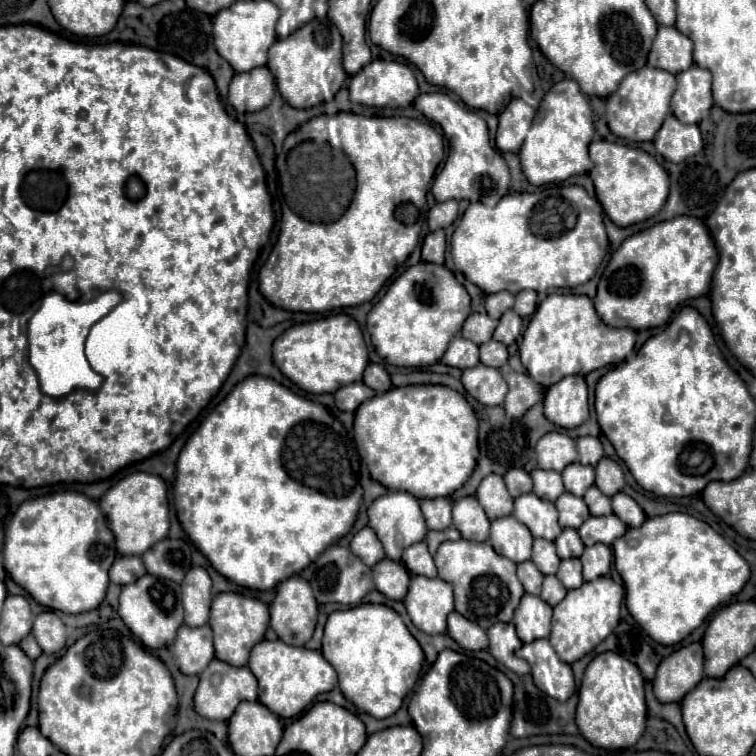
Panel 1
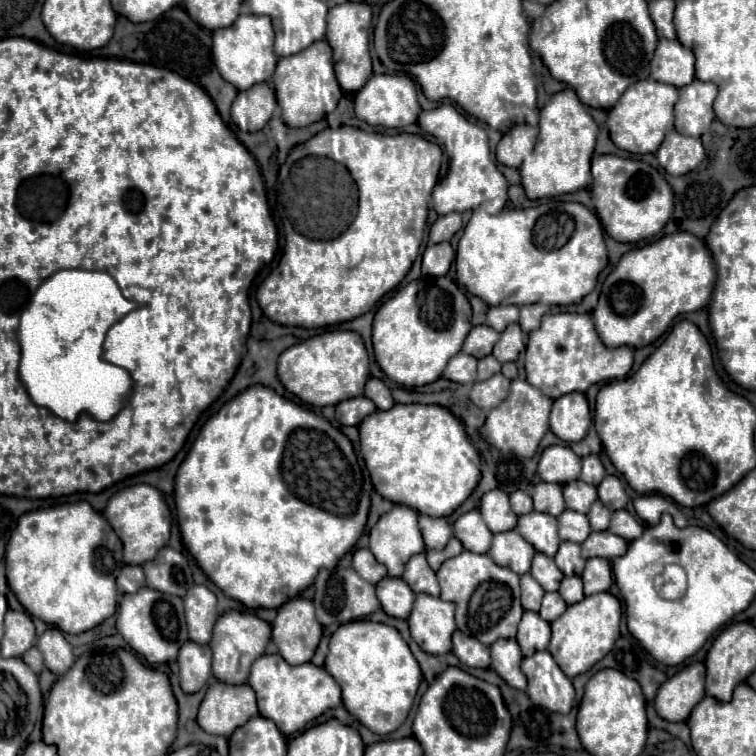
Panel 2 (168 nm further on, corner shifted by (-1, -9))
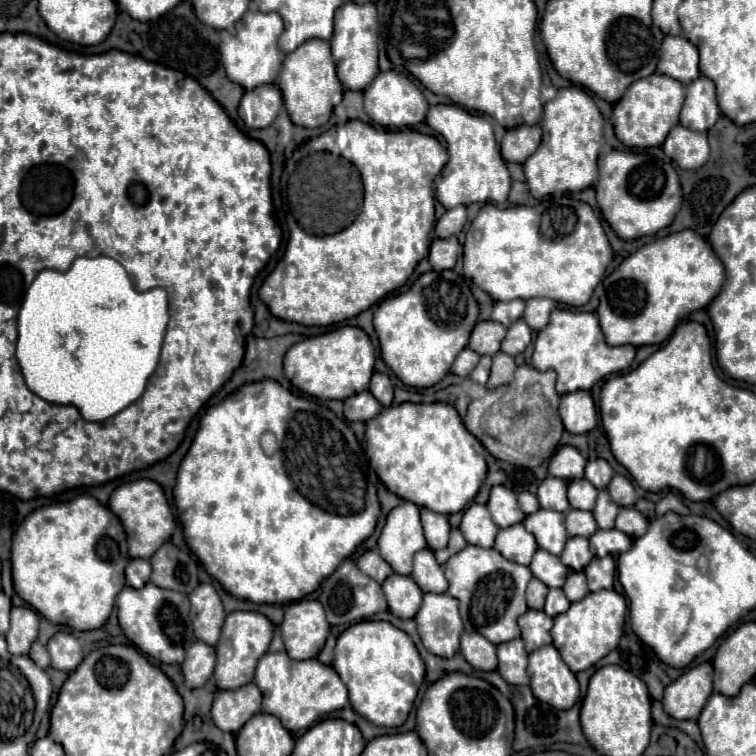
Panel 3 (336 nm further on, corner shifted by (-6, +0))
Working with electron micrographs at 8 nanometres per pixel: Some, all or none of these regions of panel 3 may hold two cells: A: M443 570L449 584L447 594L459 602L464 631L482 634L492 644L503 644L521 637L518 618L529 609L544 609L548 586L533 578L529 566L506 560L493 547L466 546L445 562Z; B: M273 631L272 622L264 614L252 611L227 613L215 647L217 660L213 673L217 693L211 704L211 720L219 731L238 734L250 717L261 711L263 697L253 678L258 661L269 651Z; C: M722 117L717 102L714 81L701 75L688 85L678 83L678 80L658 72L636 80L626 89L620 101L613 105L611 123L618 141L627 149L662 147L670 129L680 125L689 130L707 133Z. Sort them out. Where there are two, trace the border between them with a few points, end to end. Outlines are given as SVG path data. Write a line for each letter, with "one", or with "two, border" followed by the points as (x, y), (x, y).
A: two, border (532, 576), (524, 590), (524, 598), (529, 608)
B: two, border (252, 683), (246, 683), (236, 688), (217, 689)
C: two, border (685, 85), (684, 99), (678, 115), (679, 122)

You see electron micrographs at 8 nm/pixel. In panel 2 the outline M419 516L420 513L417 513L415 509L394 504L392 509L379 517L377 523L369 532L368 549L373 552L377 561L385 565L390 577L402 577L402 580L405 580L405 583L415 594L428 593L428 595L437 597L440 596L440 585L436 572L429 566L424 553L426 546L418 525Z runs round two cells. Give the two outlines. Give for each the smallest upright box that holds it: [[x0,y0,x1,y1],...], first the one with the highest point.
[[368,504,426,577],[402,553,440,597]]

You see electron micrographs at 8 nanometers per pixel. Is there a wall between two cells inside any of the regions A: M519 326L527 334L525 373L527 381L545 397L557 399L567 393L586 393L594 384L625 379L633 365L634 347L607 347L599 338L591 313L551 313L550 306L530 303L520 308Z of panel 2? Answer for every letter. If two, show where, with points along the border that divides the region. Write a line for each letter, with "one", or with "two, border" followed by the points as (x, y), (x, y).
A: two, border (549, 312), (540, 319), (538, 325), (527, 335)

